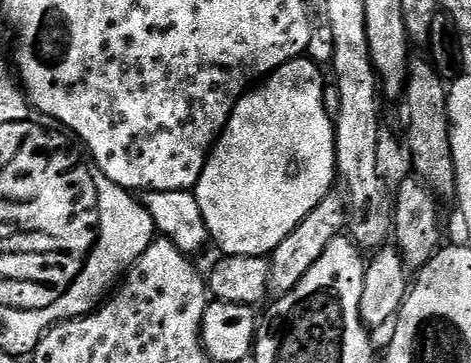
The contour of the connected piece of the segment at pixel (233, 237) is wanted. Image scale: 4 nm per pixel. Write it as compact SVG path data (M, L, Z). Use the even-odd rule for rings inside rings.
M306 56L294 57L289 63L285 63L277 71L273 71L265 78L262 83L256 84L254 88L243 94L243 98L235 105L235 110L231 113L231 118L227 120L227 128L220 135L219 140L211 149L207 156L205 167L201 171L201 179L195 184L193 190L197 203L200 204L201 214L204 215L204 221L207 224L210 233L210 240L219 244L219 253L229 257L267 257L325 199L327 194L332 192L334 183L337 181L337 166L335 163L335 122L333 118L326 113L325 103L325 82L323 83L324 71L318 64Z

